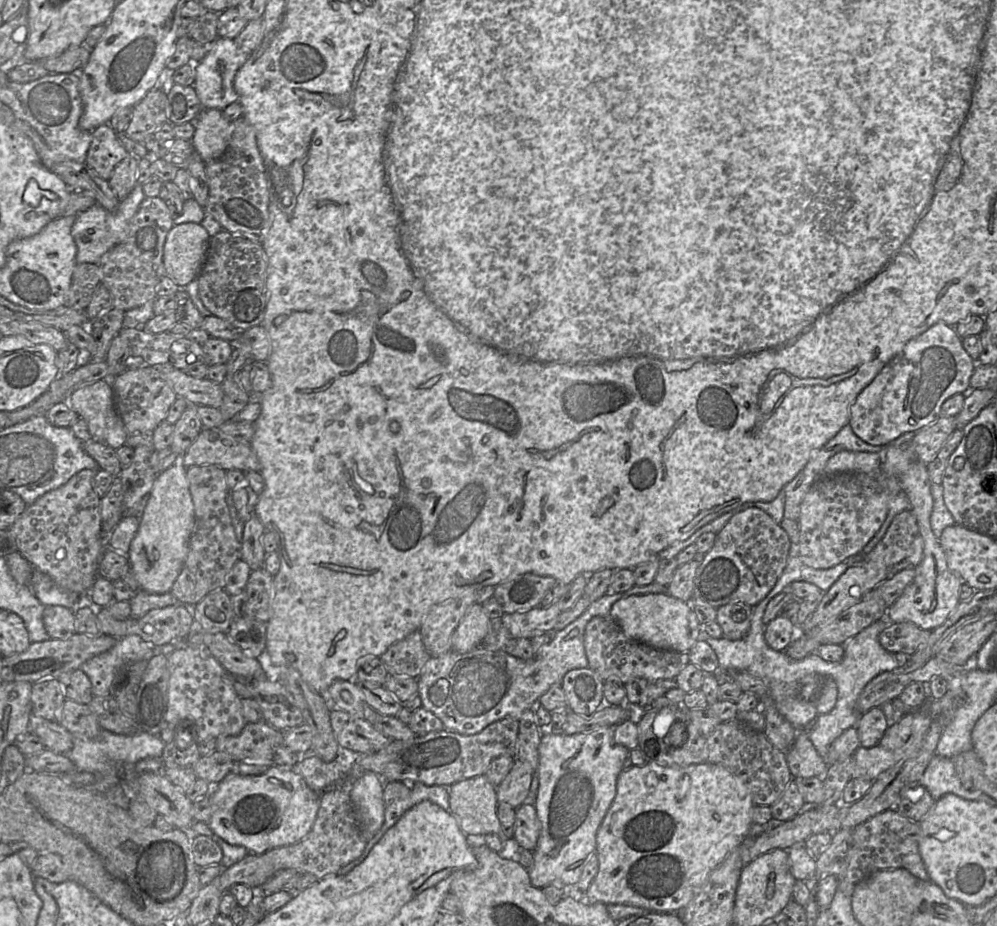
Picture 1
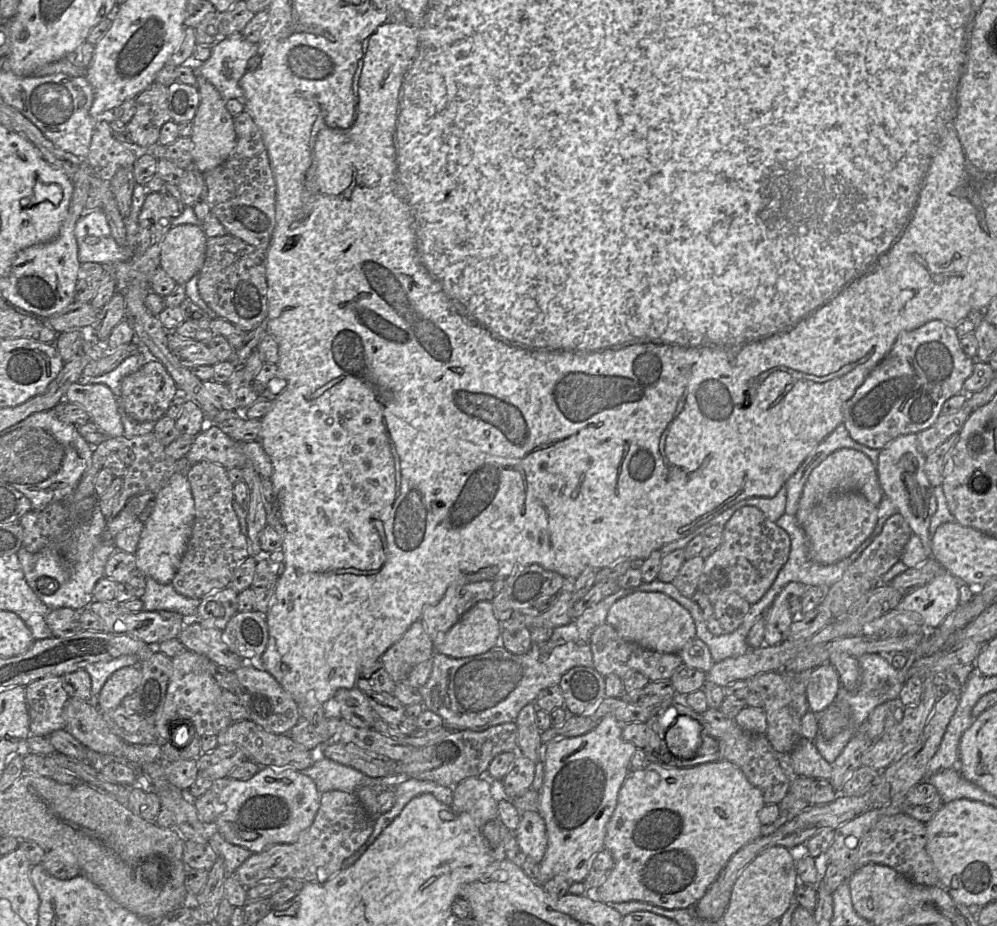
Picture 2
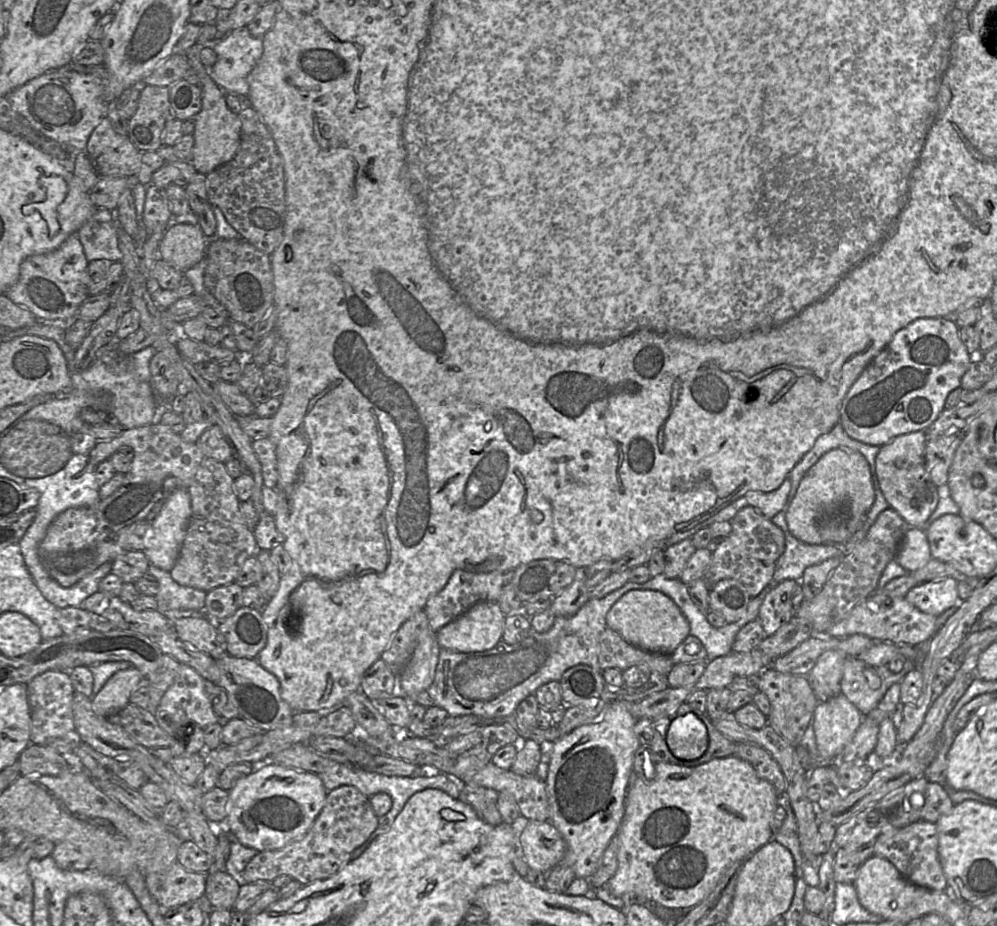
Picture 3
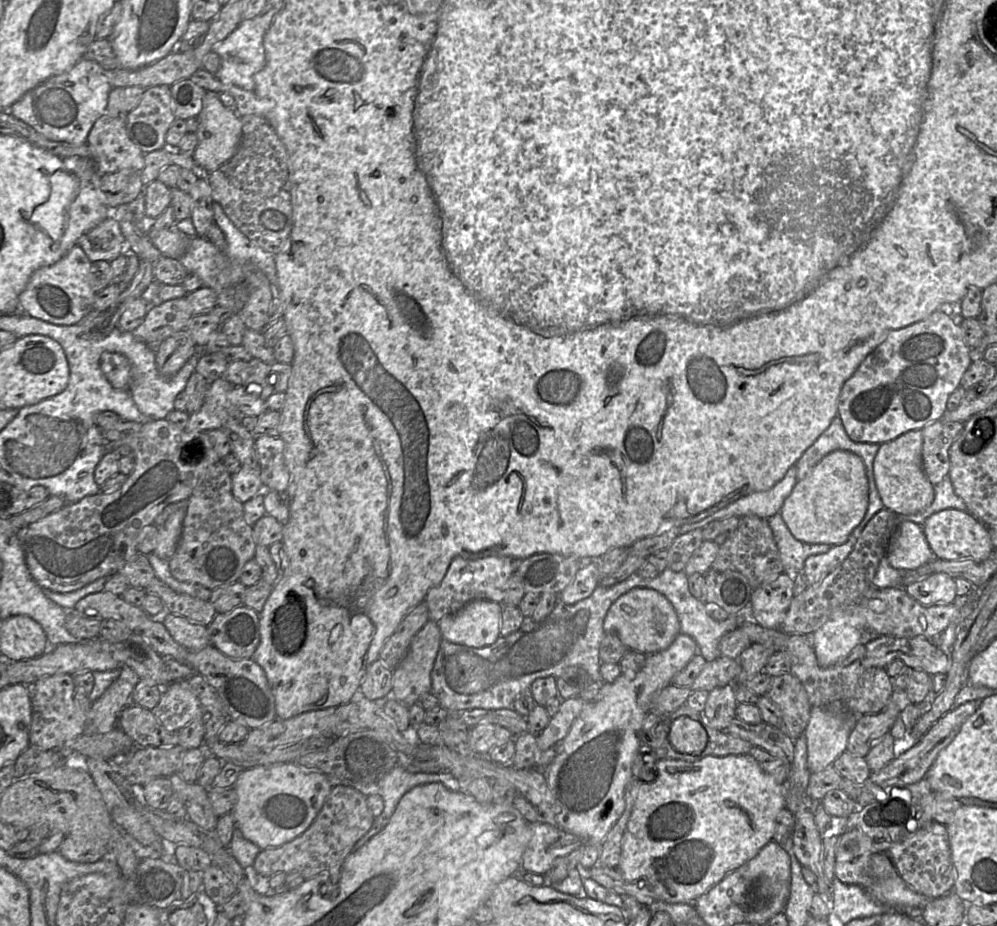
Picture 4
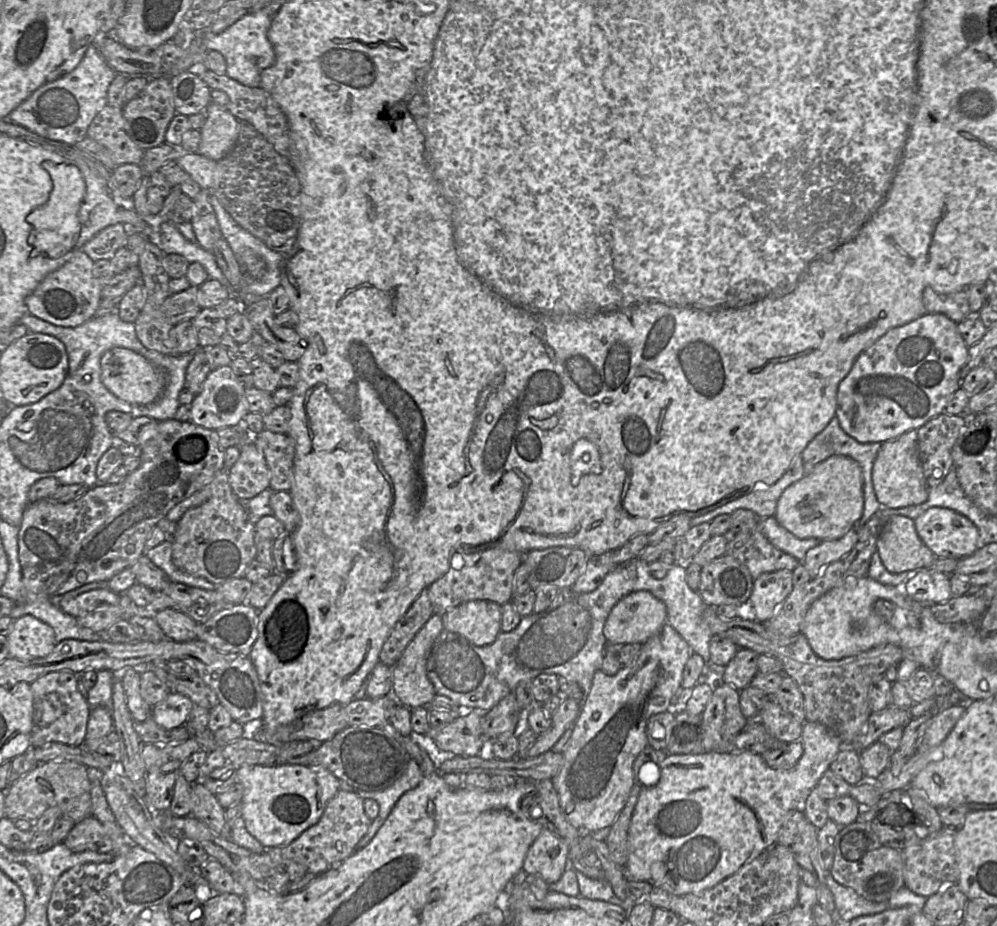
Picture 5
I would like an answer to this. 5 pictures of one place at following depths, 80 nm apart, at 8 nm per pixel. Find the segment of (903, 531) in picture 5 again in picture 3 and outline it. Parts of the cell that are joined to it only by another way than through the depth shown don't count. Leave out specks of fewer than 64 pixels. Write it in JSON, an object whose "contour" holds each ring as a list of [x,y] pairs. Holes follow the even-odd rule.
{"contour":[[[909,527],[906,531],[894,560],[907,573],[925,565],[932,558],[925,531],[918,527]]]}

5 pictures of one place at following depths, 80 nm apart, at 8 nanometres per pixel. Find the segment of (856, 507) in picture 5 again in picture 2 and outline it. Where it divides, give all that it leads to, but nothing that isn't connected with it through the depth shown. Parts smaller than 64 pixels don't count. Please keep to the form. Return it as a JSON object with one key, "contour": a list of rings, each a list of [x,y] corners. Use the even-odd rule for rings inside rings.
{"contour":[[[842,448],[830,454],[809,475],[795,514],[798,524],[802,526],[812,508],[825,498],[833,494],[850,491],[862,494],[870,503],[876,506],[879,505],[884,495],[879,483],[877,469],[869,457],[860,451]]]}

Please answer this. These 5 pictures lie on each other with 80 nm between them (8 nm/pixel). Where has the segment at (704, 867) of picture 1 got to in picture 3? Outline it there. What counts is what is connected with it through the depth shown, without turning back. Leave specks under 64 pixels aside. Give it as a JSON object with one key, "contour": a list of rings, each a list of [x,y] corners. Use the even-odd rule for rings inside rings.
{"contour":[[[737,756],[713,759],[709,762],[687,767],[669,763],[655,764],[655,777],[651,780],[636,778],[634,785],[628,789],[625,799],[625,812],[619,829],[618,838],[618,866],[613,877],[606,884],[611,894],[627,899],[627,903],[641,901],[653,906],[672,910],[689,910],[702,901],[717,885],[728,869],[735,863],[744,863],[758,849],[767,844],[773,837],[771,820],[776,808],[780,805],[780,796],[774,786],[760,778],[753,766]]]}

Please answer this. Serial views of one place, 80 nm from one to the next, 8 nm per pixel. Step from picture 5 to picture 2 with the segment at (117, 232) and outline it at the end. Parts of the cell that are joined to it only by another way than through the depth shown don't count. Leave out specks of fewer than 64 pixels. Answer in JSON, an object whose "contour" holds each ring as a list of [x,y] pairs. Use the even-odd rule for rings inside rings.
{"contour":[[[102,209],[86,210],[75,225],[78,258],[85,262],[115,263],[133,256],[130,245],[119,246]]]}

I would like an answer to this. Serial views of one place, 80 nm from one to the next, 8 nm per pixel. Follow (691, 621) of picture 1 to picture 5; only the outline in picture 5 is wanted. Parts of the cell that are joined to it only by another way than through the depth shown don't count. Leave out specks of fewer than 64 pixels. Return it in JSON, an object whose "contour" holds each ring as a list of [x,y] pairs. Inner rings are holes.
{"contour":[[[645,590],[632,592],[610,611],[603,628],[607,644],[644,644],[667,623],[665,604]]]}

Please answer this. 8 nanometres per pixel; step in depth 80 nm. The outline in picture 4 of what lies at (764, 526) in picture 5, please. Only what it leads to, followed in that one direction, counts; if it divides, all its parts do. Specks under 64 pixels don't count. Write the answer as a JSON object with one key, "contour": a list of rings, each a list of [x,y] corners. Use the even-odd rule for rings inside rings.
{"contour":[[[779,513],[767,519],[780,553],[784,572],[796,576],[803,572],[805,560],[811,555],[823,554],[832,547],[827,544],[807,544],[797,540],[787,528]]]}

